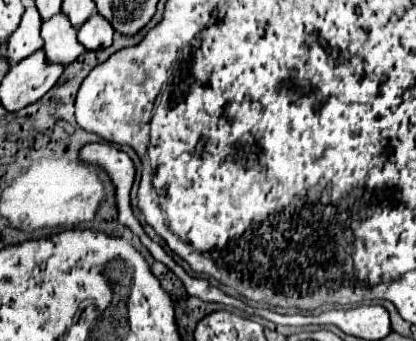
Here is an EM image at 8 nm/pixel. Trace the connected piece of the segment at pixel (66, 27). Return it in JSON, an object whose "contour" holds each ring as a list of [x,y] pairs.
{"contour":[[[62,13],[46,21],[40,29],[40,35],[44,39],[44,53],[46,53],[48,63],[58,63],[62,67],[68,67],[86,51],[78,43],[74,27],[66,23],[66,17]]]}

